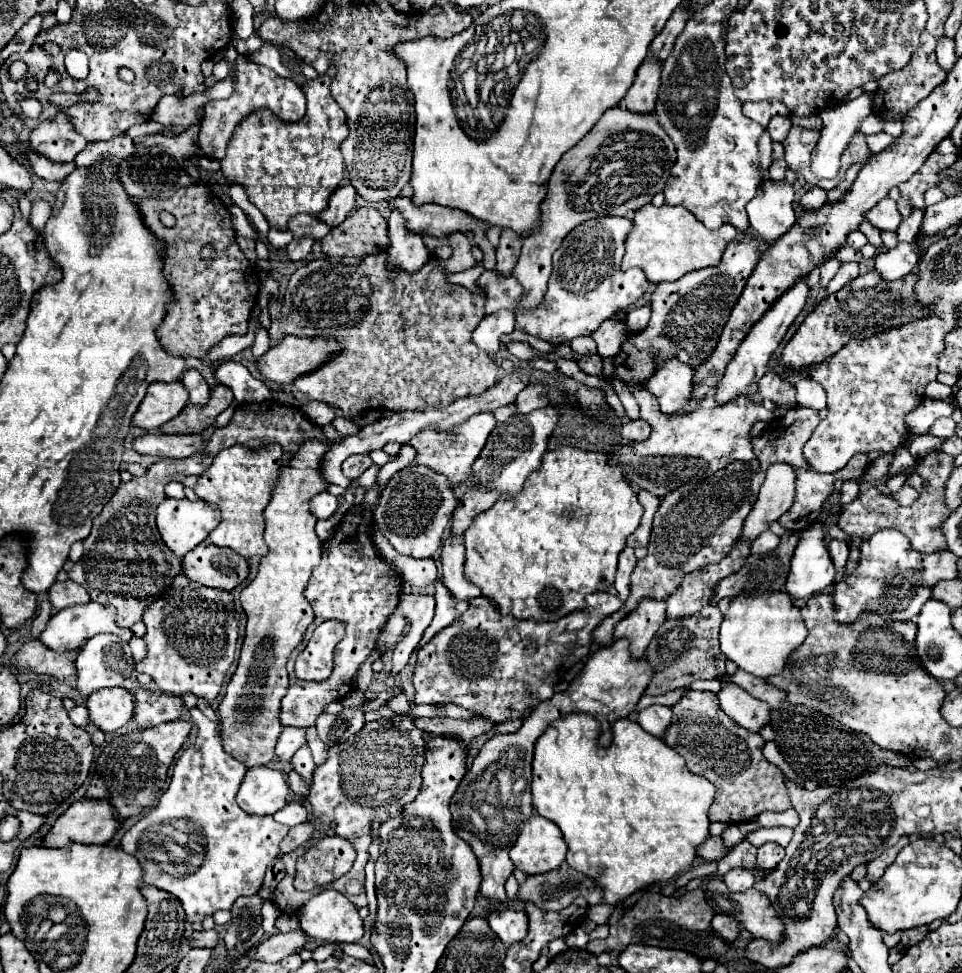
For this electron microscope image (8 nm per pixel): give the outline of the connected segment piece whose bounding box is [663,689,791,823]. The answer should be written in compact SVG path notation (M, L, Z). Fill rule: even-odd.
M689 689L673 707L673 723L663 741L675 749L685 761L687 769L705 777L715 785L715 799L709 807L709 821L743 823L761 815L763 811L791 809L783 773L763 757L763 737L739 729L721 709L715 693Z

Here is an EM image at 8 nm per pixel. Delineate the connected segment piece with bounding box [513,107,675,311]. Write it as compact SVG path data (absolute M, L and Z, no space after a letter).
M623 107L609 109L599 119L599 123L591 129L591 133L587 133L575 147L571 147L561 157L561 161L557 163L557 167L549 179L549 191L541 205L541 229L533 237L523 239L521 257L513 269L513 277L523 285L523 295L517 303L519 309L531 311L543 301L545 291L547 291L547 281L551 275L551 255L555 253L555 249L561 245L561 241L573 227L577 227L579 223L585 223L589 219L597 219L597 217L605 217L605 215L633 217L635 209L651 203L653 195L665 187L667 173L673 163L675 163L675 147L673 147L671 139L667 137L667 133L663 133L663 129L659 129L655 115L651 115L651 113L639 115L639 113L631 113Z

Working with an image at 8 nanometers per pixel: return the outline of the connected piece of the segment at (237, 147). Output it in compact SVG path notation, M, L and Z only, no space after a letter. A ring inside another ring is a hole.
M319 75L317 79L303 83L303 93L307 97L307 113L297 123L281 121L277 115L273 115L269 109L255 109L251 115L245 117L245 121L239 123L239 127L233 131L233 137L229 141L227 153L221 159L221 171L227 181L237 181L249 201L265 215L271 227L275 229L287 229L287 221L295 213L321 213L329 205L331 193L339 187L343 179L343 157L341 157L341 143L349 135L347 131L347 115L345 111L335 103L335 99L329 93L331 75Z

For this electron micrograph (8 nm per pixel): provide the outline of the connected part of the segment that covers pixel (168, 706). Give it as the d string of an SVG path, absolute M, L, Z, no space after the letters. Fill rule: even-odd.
M133 687L133 701L135 701L135 723L141 729L165 723L165 721L175 721L181 715L183 709L183 699L173 697L173 695L163 695L163 693L151 693L143 687Z

